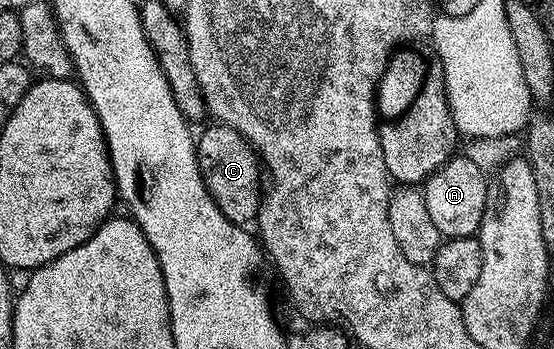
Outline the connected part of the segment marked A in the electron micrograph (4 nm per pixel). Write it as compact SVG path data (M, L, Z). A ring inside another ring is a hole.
M455 154L424 181L421 193L428 206L428 214L432 217L432 226L440 230L442 237L455 240L472 236L477 233L484 218L488 176L465 154Z

